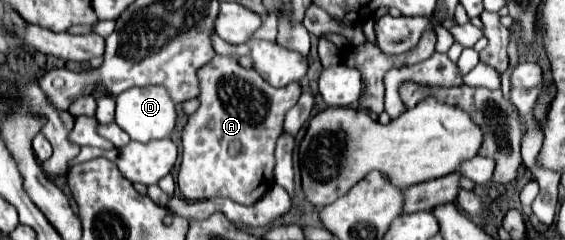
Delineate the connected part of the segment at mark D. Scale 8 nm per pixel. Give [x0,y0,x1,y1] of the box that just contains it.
[115,85,177,143]

